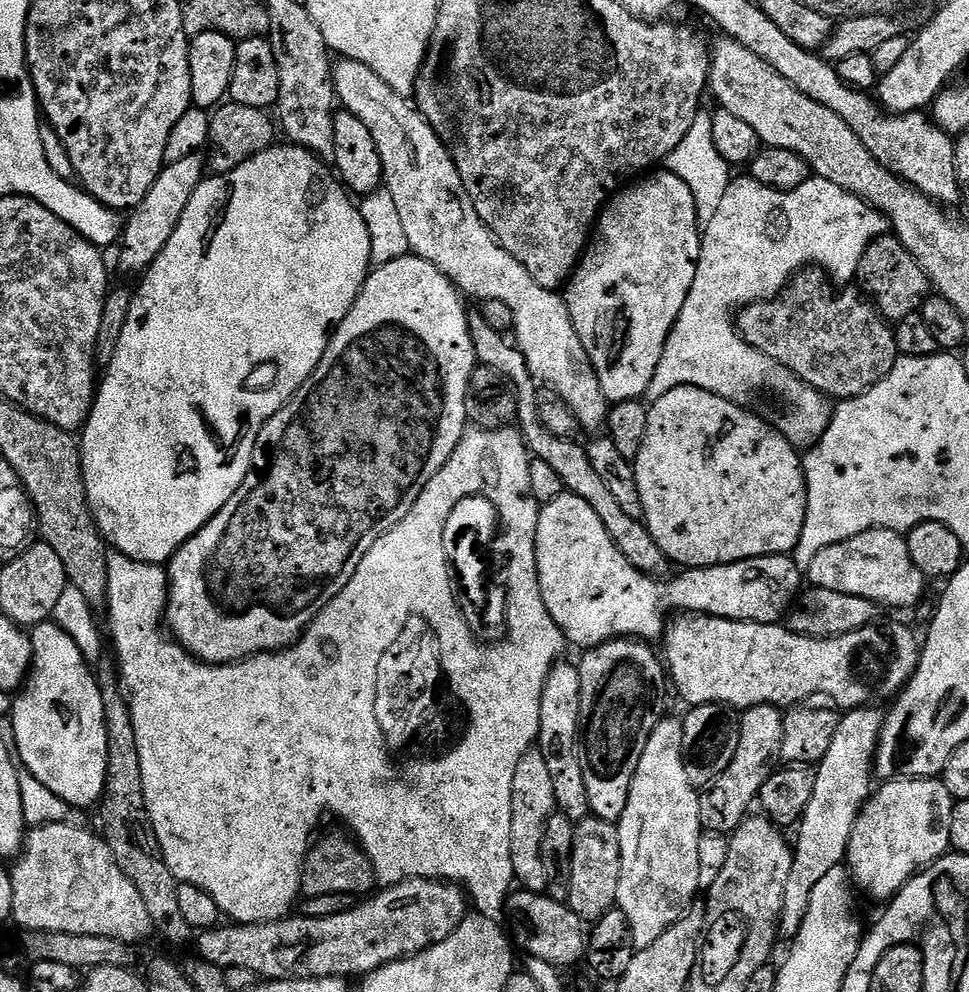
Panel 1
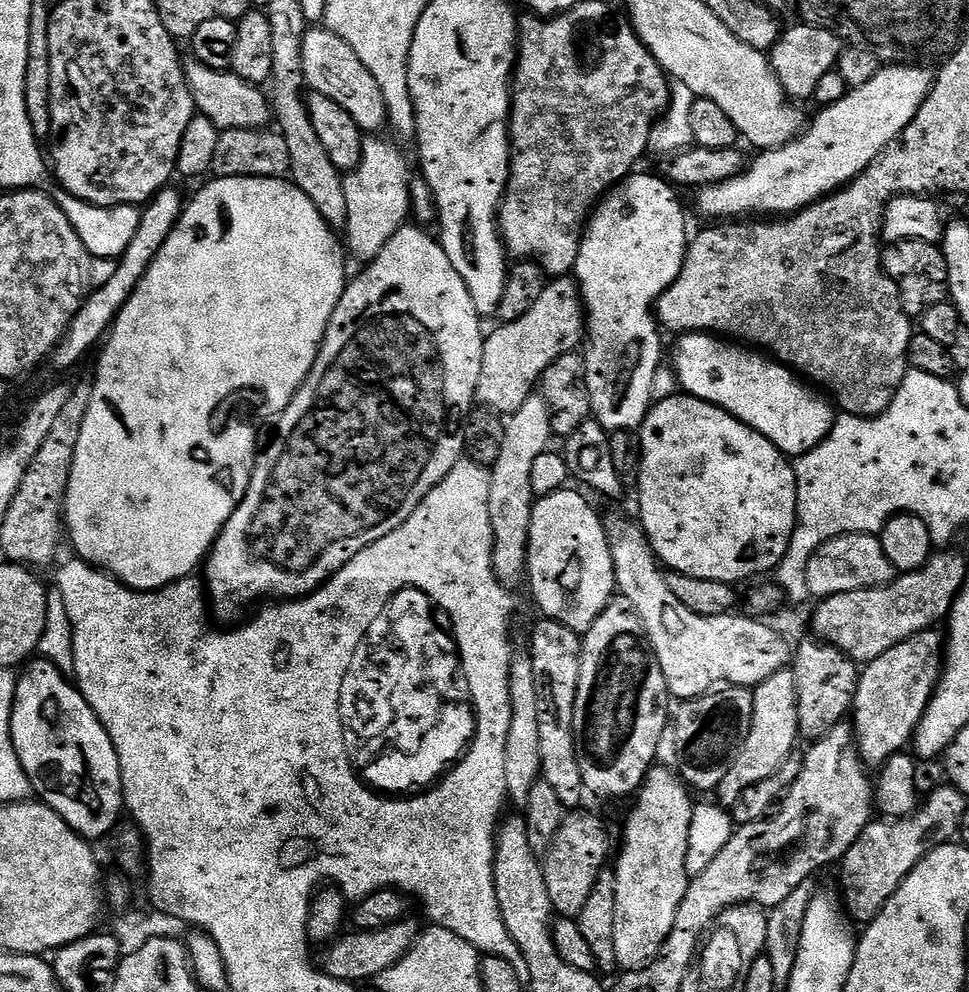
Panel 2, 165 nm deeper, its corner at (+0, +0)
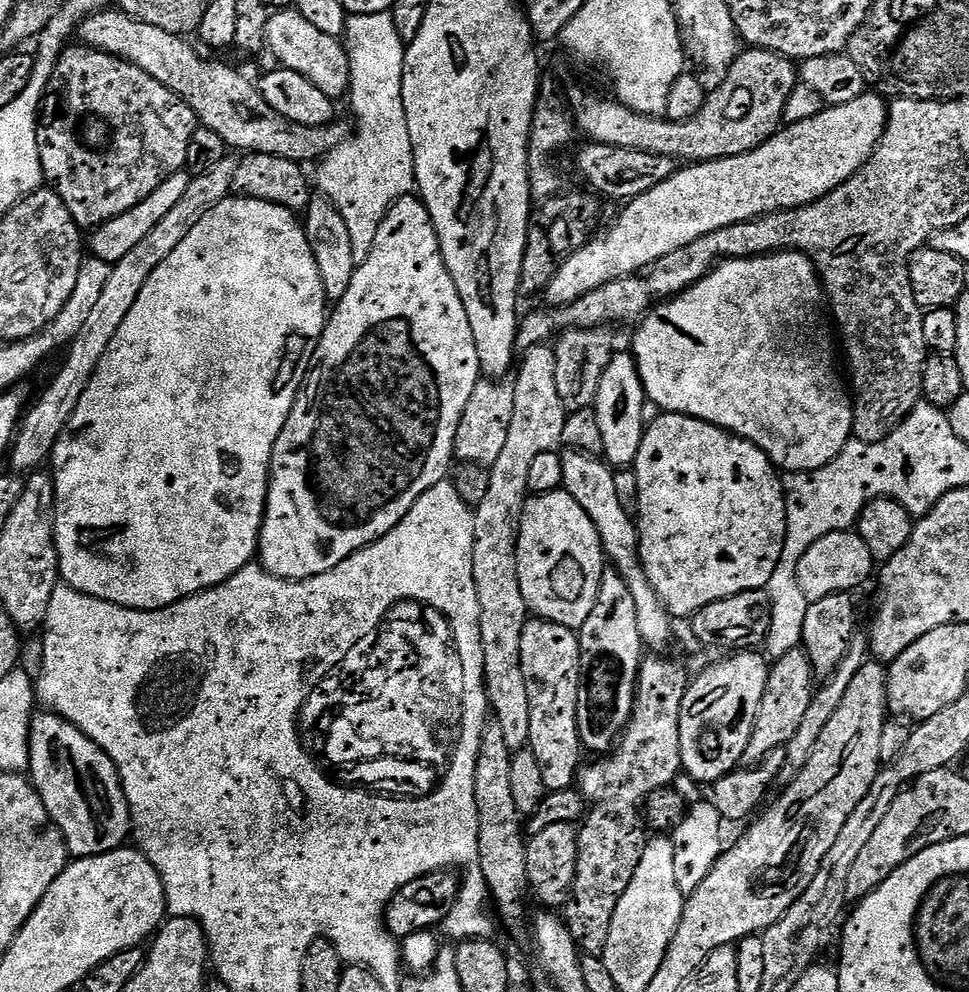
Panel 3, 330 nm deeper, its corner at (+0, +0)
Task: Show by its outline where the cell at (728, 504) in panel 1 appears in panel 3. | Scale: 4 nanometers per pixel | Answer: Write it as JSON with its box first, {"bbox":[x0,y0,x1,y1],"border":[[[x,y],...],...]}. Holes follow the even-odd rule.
{"bbox":[634,412,786,618],"border":[[[664,412],[653,424],[645,427],[634,471],[638,478],[638,510],[634,514],[634,519],[636,532],[640,535],[640,565],[644,568],[650,586],[654,586],[658,598],[668,609],[669,616],[690,618],[698,610],[702,610],[702,606],[710,606],[710,602],[718,602],[722,598],[730,598],[734,594],[750,590],[767,589],[770,574],[774,574],[774,566],[778,566],[778,558],[782,558],[782,546],[786,542],[786,502],[781,473],[763,450],[749,440],[744,440],[741,436],[736,436],[733,432],[705,420],[683,416],[677,412]]]}

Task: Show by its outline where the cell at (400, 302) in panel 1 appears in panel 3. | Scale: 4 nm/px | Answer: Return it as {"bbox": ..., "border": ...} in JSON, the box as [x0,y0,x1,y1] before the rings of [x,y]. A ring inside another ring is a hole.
{"bbox":[260,195,482,580],"border":[[[419,195],[403,196],[398,202],[394,202],[386,218],[382,218],[382,226],[378,226],[378,234],[374,237],[374,250],[370,250],[366,262],[357,264],[354,278],[350,278],[350,290],[346,290],[346,294],[342,294],[342,298],[335,301],[325,323],[322,338],[316,344],[308,374],[304,377],[300,393],[296,395],[294,406],[286,418],[286,426],[282,426],[274,442],[272,461],[268,467],[268,497],[264,507],[264,521],[260,526],[260,567],[265,568],[271,576],[283,580],[314,578],[318,574],[326,574],[326,570],[334,570],[338,562],[394,530],[394,526],[398,526],[398,522],[406,518],[410,506],[414,506],[414,502],[418,502],[418,498],[426,494],[426,490],[430,490],[449,475],[454,464],[454,438],[458,422],[462,418],[462,410],[466,410],[466,402],[470,402],[470,394],[474,394],[474,386],[480,379],[482,373],[478,346],[474,346],[474,330],[470,330],[466,306],[462,306],[462,298],[454,286],[454,278],[450,278],[448,267],[442,258],[430,210],[426,210]]]}

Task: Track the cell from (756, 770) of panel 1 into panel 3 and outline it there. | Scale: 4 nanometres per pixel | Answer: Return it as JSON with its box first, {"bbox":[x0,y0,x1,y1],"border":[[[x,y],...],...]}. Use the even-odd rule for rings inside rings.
{"bbox":[743,647,814,768],"border":[[[803,647],[790,650],[790,654],[775,657],[768,670],[766,694],[762,694],[762,706],[758,706],[758,718],[754,722],[754,730],[750,734],[750,742],[744,751],[743,767],[753,768],[770,750],[778,750],[794,738],[798,725],[806,715],[812,701],[814,691],[814,673],[810,658],[804,653]]]}

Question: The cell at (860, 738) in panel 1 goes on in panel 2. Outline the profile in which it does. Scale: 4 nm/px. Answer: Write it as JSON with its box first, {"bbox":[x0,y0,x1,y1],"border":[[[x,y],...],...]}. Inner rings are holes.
{"bbox":[850,630,946,769],"border":[[[929,630],[914,634],[906,638],[906,642],[898,642],[898,646],[886,650],[886,654],[878,654],[878,658],[863,665],[856,697],[852,703],[850,723],[856,734],[856,745],[860,748],[860,759],[869,769],[883,768],[891,756],[903,753],[911,745],[918,722],[924,717],[926,706],[936,693],[936,684],[944,666],[946,640],[938,633],[939,631]]]}

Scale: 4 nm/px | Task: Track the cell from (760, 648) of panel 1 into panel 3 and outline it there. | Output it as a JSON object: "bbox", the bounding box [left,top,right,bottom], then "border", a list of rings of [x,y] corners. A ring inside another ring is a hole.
{"bbox":[562,450,674,650],"border":[[[571,450],[565,451],[562,455],[563,491],[568,492],[570,498],[574,498],[574,502],[578,502],[578,506],[582,506],[582,510],[586,510],[590,522],[594,522],[594,530],[598,530],[600,535],[607,563],[615,568],[616,572],[622,574],[626,586],[630,586],[630,595],[634,598],[634,610],[638,613],[638,634],[644,639],[645,645],[649,649],[664,650],[667,649],[664,647],[672,640],[674,620],[673,617],[669,616],[668,609],[658,598],[654,586],[650,586],[644,568],[640,565],[640,535],[636,532],[636,521],[633,513],[622,510],[622,501],[618,499],[618,490],[614,487],[615,477],[614,468],[611,468],[600,456],[591,456],[589,452],[573,452]]]}

